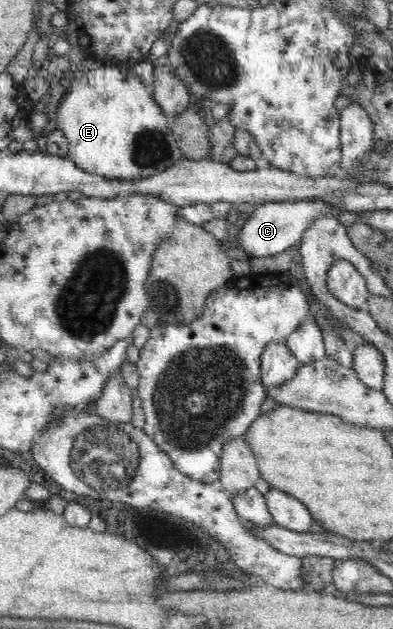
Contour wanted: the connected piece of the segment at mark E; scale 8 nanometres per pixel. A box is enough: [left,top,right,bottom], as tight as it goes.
[53,63,184,180]

